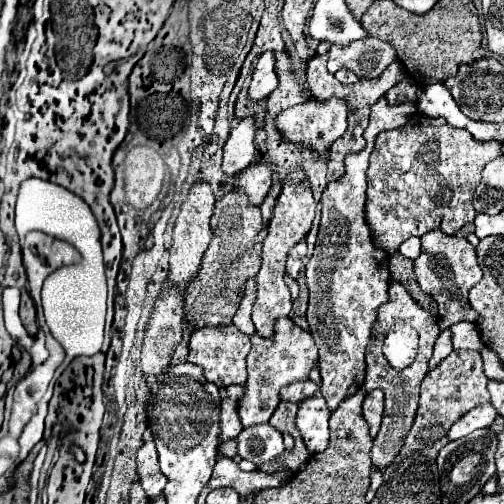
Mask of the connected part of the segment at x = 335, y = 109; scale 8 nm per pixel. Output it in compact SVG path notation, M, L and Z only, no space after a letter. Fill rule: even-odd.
M330 98L330 100L308 100L304 104L292 106L288 110L282 110L276 118L276 126L278 130L284 134L286 140L290 142L302 142L308 144L312 150L316 152L324 152L330 148L330 144L334 140L338 140L344 132L346 132L346 112L348 112L348 104L346 100L340 98Z

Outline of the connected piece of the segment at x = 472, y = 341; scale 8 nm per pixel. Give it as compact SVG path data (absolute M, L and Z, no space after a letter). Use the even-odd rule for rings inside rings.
M458 322L450 330L452 330L454 350L482 350L484 348L476 324L472 324L472 322Z

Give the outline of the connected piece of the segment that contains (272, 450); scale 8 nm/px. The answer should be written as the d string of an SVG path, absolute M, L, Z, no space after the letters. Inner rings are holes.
M268 422L244 428L236 436L236 442L238 442L238 456L252 460L256 466L270 462L284 452L282 434Z

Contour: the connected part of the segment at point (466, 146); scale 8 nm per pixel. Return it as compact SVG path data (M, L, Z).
M422 112L412 114L400 128L380 132L370 154L370 166L366 170L366 224L370 228L372 244L386 250L388 254L394 254L410 236L422 236L430 230L454 234L464 224L474 222L476 212L472 208L472 198L480 184L480 172L490 160L498 158L500 154L502 148L496 140L478 142L462 128L454 128L440 118L424 116Z

